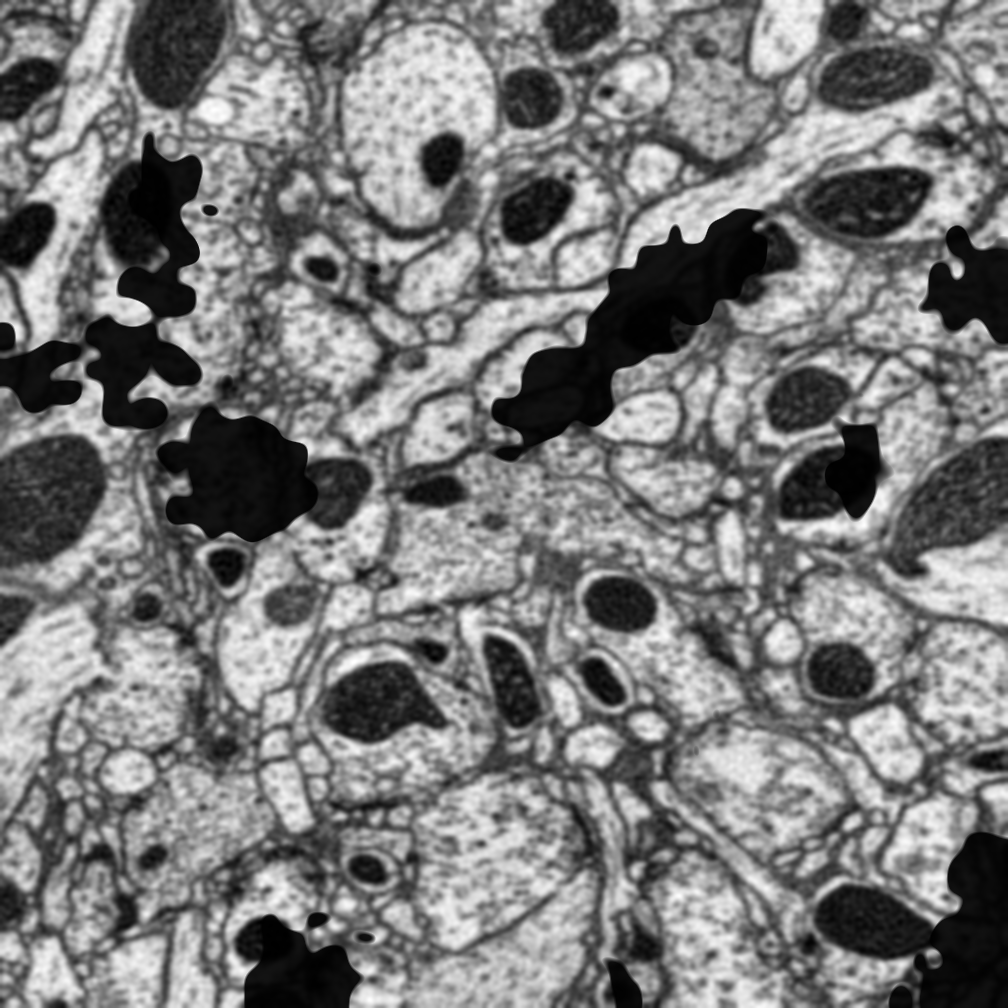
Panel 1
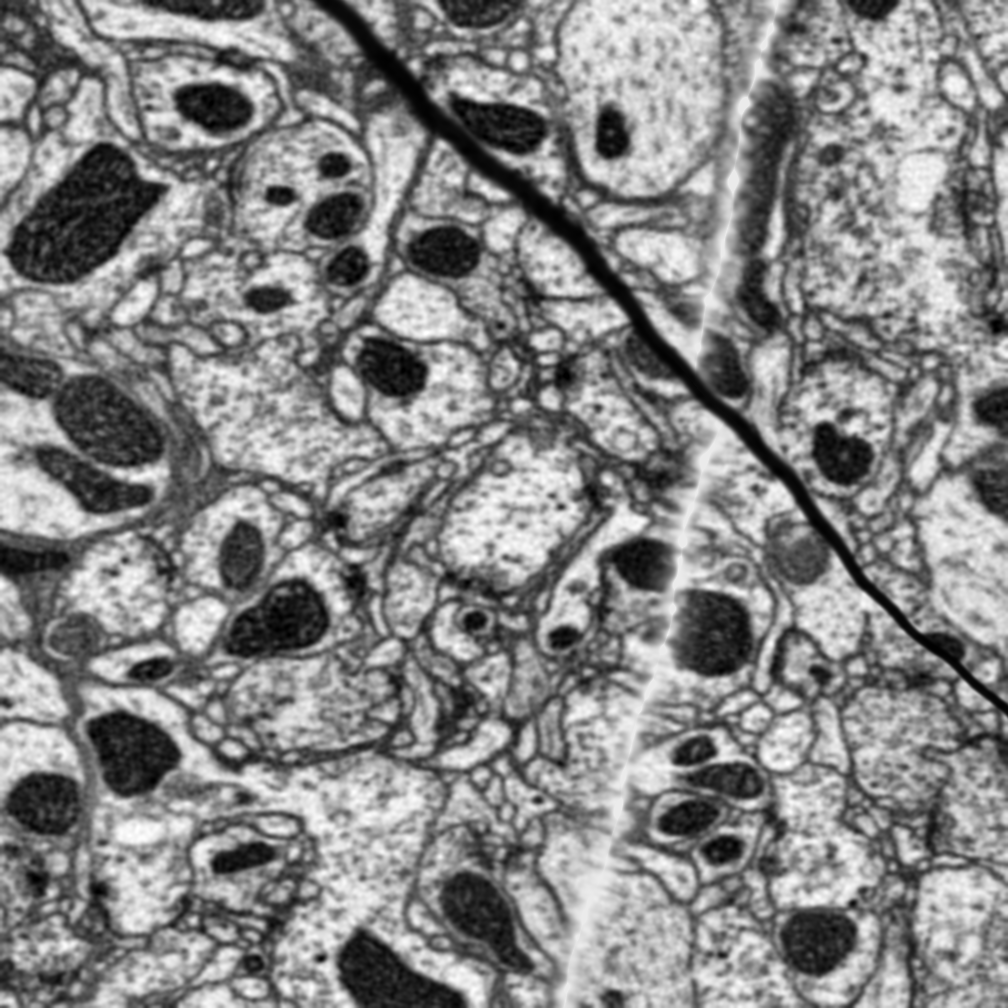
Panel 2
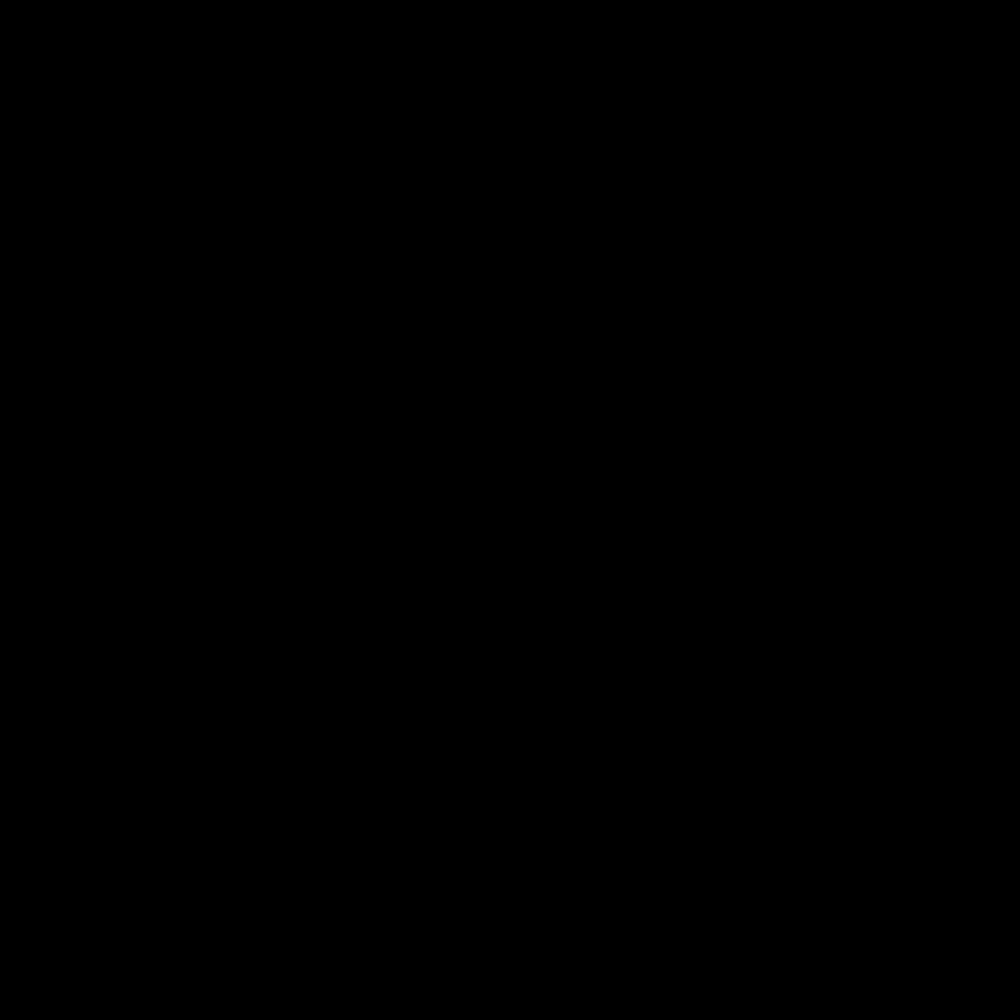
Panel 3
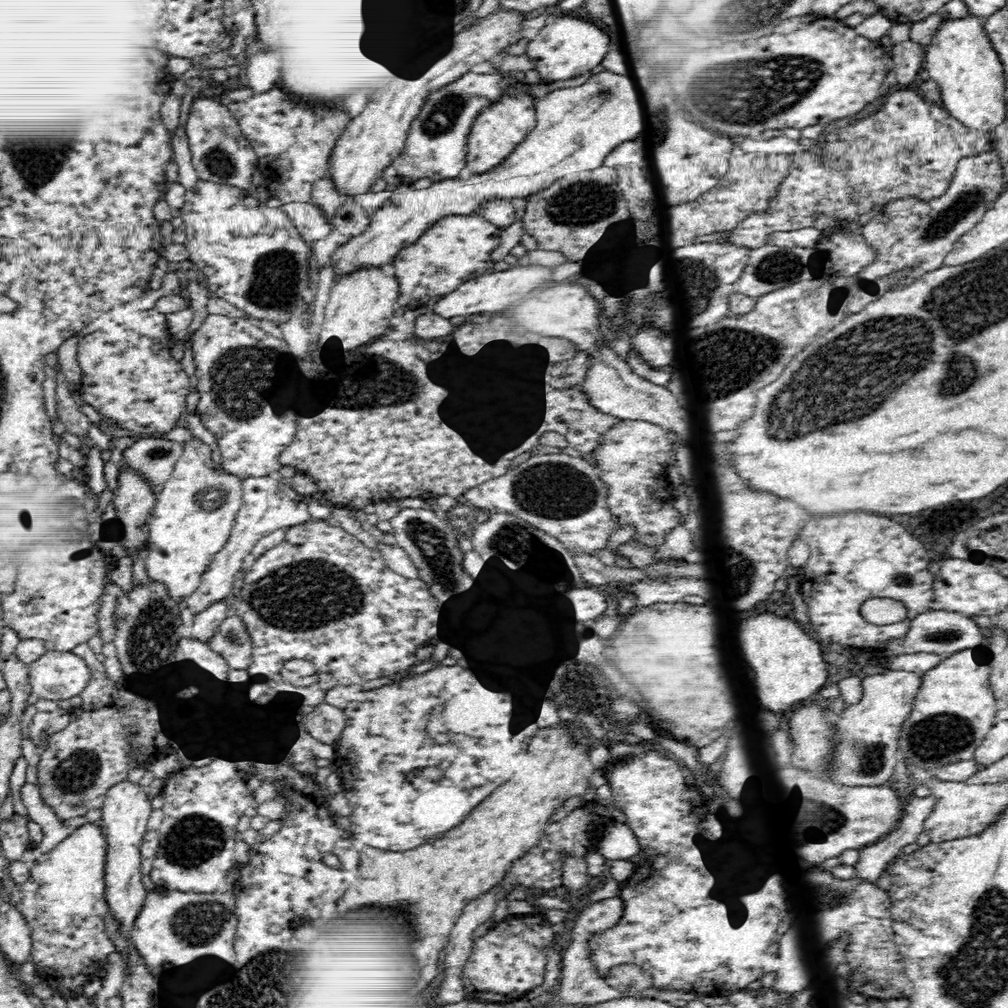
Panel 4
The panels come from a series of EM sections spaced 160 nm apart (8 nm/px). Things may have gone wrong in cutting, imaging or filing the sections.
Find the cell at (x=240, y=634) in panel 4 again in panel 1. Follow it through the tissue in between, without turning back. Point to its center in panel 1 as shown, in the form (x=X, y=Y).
(x=315, y=763)

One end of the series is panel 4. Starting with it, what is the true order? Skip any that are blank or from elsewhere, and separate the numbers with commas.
4, 1, 2

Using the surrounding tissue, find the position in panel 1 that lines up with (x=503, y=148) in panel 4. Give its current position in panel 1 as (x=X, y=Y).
(x=586, y=258)

